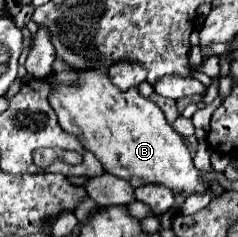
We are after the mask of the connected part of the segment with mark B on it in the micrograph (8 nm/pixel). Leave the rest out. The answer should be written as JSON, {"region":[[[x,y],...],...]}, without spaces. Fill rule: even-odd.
{"region":[[[88,69],[88,71],[76,71],[76,73],[78,73],[78,81],[70,83],[70,85],[56,81],[54,73],[46,75],[46,81],[52,87],[48,101],[50,101],[50,107],[56,111],[60,127],[66,133],[78,137],[80,143],[84,145],[84,149],[88,149],[96,155],[96,159],[102,163],[106,173],[116,175],[120,179],[126,179],[132,187],[138,187],[144,183],[162,183],[162,185],[170,187],[174,193],[182,191],[182,193],[190,195],[190,193],[206,191],[206,185],[200,181],[200,171],[194,167],[192,155],[190,155],[186,143],[166,123],[166,117],[156,103],[142,97],[136,87],[132,87],[128,91],[120,91],[120,89],[112,87],[106,71]]]}

